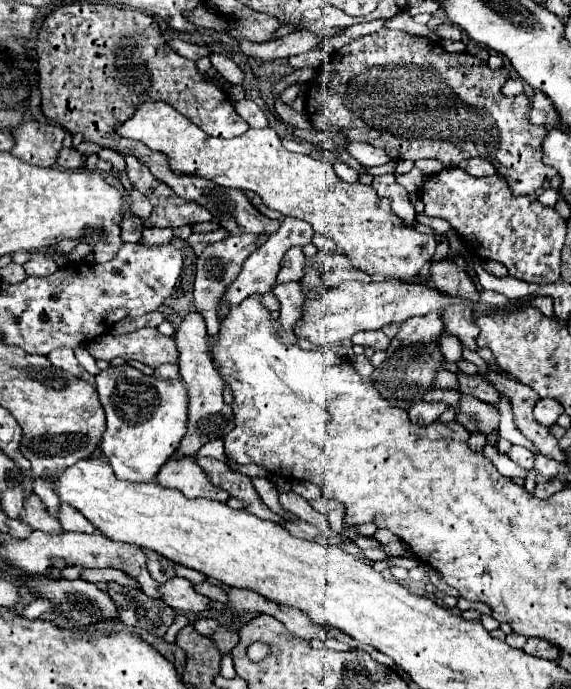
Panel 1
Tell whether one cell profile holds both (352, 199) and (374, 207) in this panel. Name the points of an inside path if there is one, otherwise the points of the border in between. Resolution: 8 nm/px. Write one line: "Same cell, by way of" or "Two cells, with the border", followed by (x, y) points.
Same cell, by way of (363, 197)

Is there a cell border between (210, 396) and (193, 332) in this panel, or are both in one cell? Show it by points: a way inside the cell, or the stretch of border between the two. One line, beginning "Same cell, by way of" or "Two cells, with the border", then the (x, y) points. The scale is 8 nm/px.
Same cell, by way of (199, 357)

